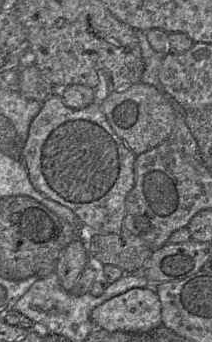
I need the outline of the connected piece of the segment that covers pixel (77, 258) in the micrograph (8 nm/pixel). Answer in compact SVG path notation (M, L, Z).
M83 239L71 240L55 262L55 272L61 287L70 291L83 269L91 262L92 258Z

